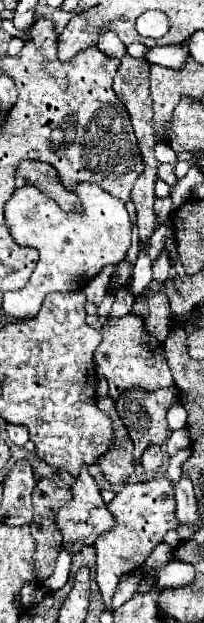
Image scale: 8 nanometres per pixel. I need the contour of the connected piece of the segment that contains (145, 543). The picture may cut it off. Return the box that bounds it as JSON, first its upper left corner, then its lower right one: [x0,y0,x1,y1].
[95,475,179,607]

